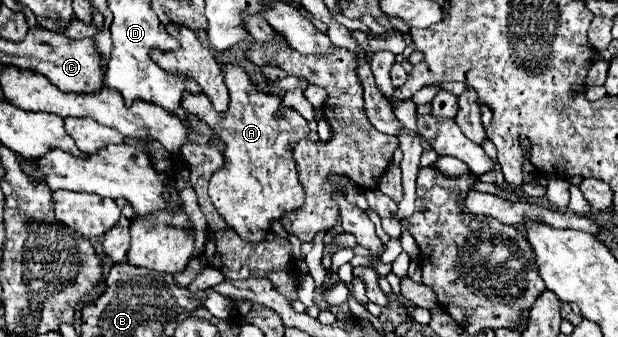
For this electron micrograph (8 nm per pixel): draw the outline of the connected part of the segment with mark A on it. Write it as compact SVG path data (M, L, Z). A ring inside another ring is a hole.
M225 62L221 66L223 66L223 76L225 76L225 82L229 84L229 94L231 94L231 104L229 104L227 112L217 112L213 108L211 100L203 92L201 94L185 92L181 106L187 112L201 116L201 120L205 120L217 132L217 136L221 136L221 140L225 140L225 144L227 144L227 148L223 152L225 166L221 170L217 170L209 182L209 196L213 200L213 206L223 216L223 220L243 240L259 242L265 238L265 232L271 228L273 220L281 218L281 214L285 214L285 212L297 210L303 204L305 190L299 180L297 162L293 160L293 146L297 144L297 140L303 140L309 136L309 126L307 126L307 120L297 110L281 104L281 96L261 92L257 88L257 84L253 84L253 80L249 78L245 68L229 64L229 62Z

